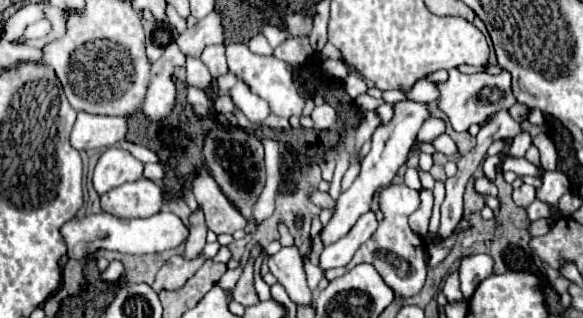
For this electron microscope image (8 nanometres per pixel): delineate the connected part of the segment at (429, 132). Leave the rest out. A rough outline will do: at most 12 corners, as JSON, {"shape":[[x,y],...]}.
{"shape":[[442,119],[424,121],[418,145],[430,143],[444,133]]}

